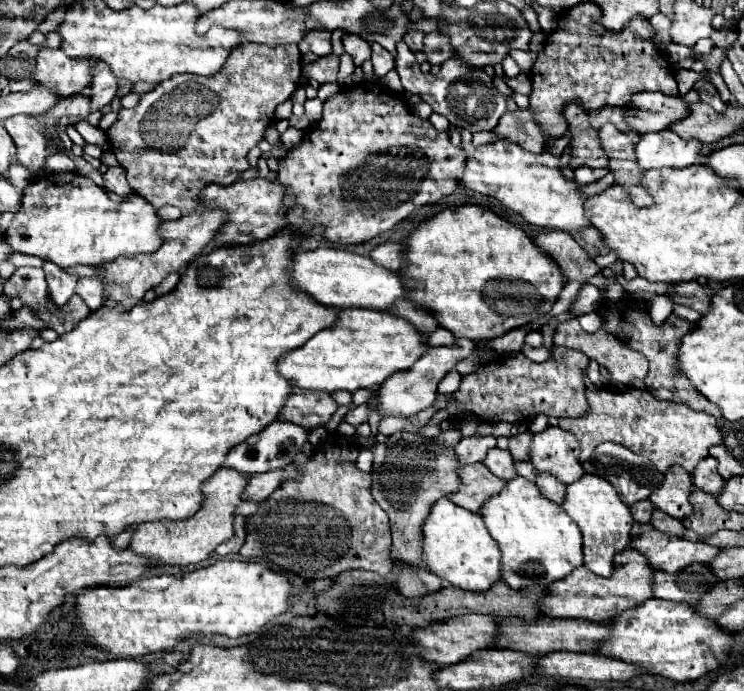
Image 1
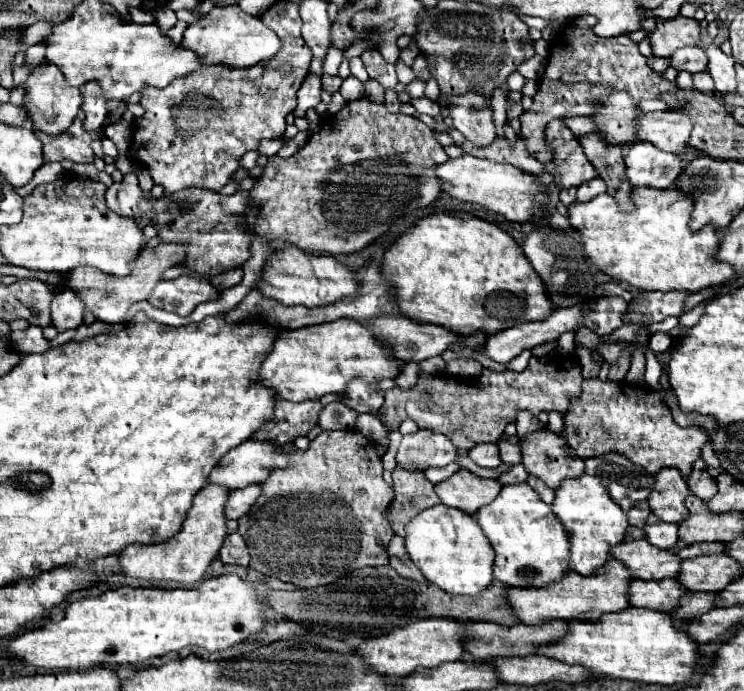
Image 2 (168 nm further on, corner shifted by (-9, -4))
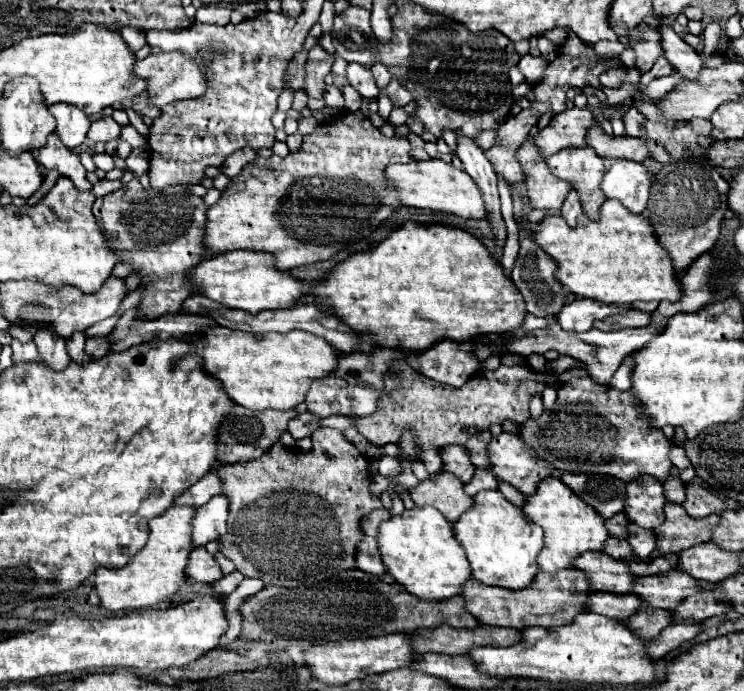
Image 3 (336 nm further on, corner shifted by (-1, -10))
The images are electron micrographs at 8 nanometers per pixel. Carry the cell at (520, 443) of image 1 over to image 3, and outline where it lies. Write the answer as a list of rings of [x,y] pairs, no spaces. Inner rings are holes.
[[[480,432],[478,436],[470,438],[470,444],[466,444],[466,450],[470,452],[472,464],[476,468],[484,468],[490,470],[490,456],[488,456],[488,444],[492,440],[490,432]]]

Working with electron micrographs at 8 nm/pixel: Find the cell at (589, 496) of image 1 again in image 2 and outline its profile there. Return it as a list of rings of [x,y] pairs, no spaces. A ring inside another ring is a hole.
[[[588,474],[562,480],[562,486],[558,486],[554,492],[552,512],[558,516],[570,538],[570,570],[586,576],[610,560],[610,548],[624,540],[628,528],[622,508],[606,494],[598,478]]]

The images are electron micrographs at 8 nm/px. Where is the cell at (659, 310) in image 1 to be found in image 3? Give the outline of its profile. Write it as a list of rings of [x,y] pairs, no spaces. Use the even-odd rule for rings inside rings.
[[[627,356],[618,370],[614,373],[610,386],[613,388],[627,391],[630,390],[631,384],[631,371],[632,371],[632,356]]]

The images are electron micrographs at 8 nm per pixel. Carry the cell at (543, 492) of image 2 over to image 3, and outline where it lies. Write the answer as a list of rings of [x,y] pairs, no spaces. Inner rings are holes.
[[[502,482],[502,484],[500,484],[500,492],[502,492],[502,494],[504,494],[512,504],[516,504],[516,506],[526,504],[526,496],[524,496],[522,492],[518,492],[514,486],[506,484],[506,482]]]

